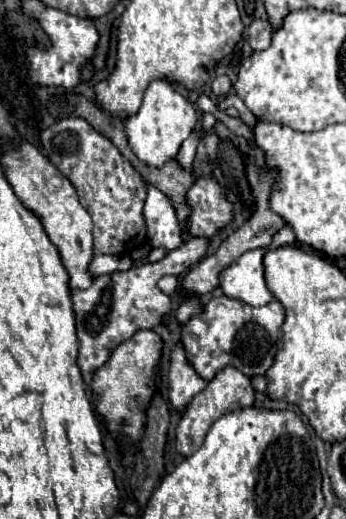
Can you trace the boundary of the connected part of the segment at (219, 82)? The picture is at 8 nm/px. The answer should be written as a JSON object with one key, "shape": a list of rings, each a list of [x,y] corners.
{"shape":[[[221,75],[221,77],[215,77],[213,83],[211,83],[211,91],[215,97],[225,97],[229,91],[231,91],[231,81],[229,77]]]}

